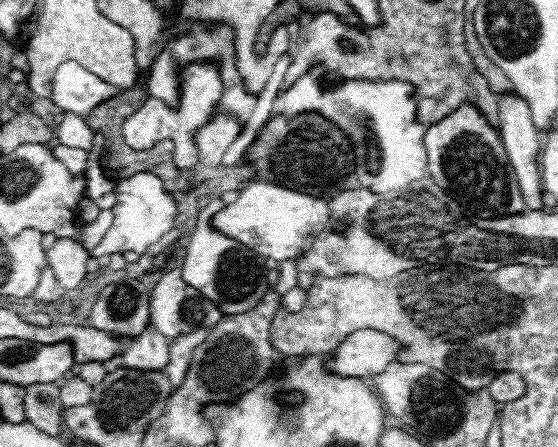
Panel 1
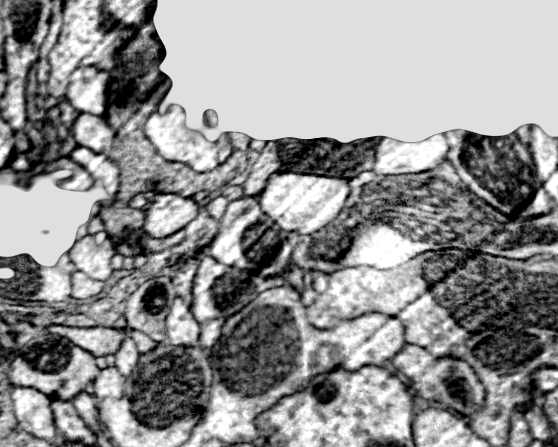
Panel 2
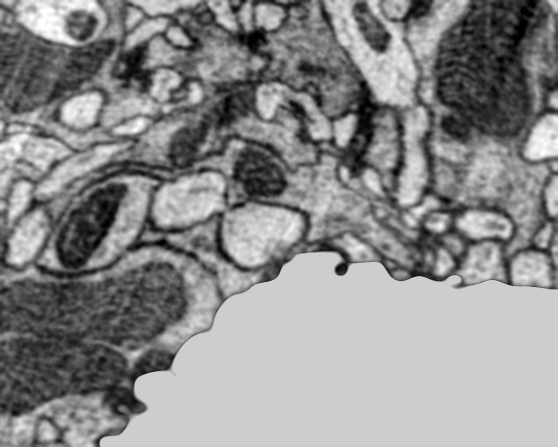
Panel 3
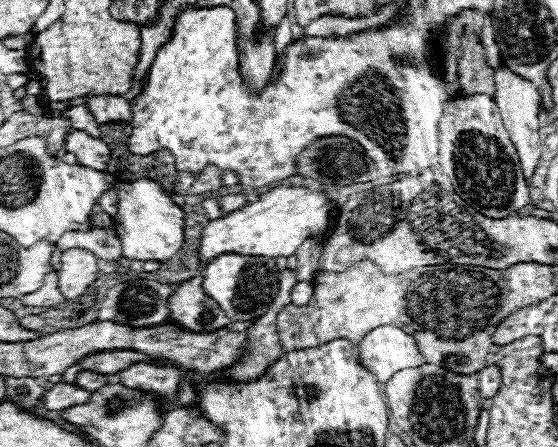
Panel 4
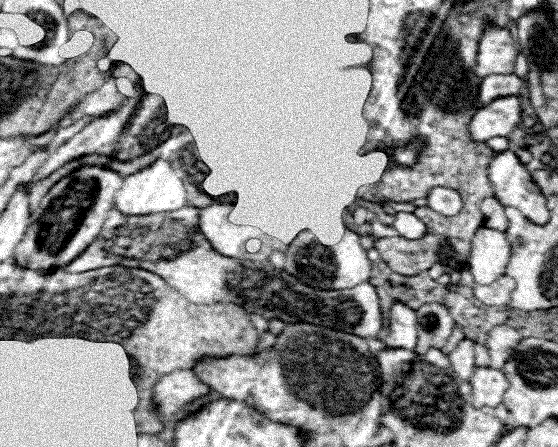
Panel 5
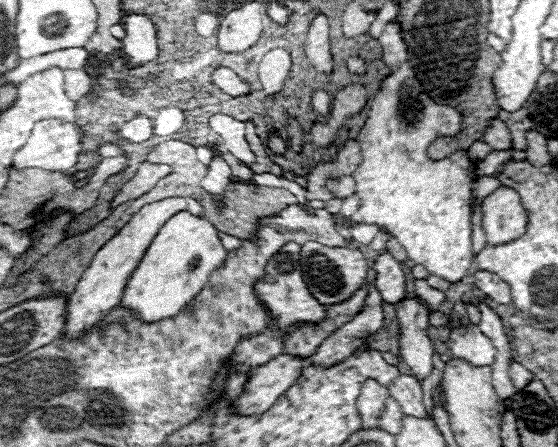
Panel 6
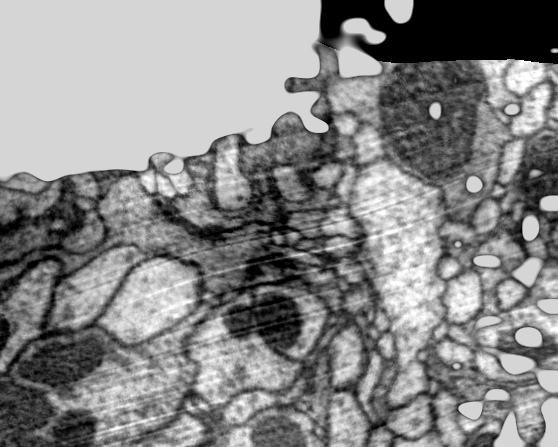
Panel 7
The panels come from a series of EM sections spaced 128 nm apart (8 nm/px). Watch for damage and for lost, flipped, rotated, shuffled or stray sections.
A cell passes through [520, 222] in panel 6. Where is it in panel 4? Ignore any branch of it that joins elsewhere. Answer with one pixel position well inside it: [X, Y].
[77, 271]

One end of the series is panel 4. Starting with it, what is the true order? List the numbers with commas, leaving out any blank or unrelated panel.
4, 1, 2, 5, 3, 7, 6

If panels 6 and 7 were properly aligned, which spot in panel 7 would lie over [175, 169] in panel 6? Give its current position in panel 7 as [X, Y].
[131, 219]

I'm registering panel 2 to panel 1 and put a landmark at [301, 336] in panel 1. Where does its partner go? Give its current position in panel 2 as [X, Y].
[331, 312]

